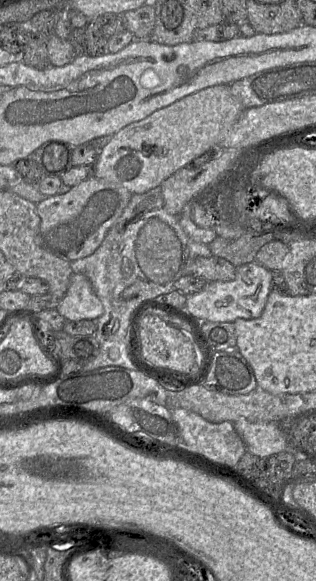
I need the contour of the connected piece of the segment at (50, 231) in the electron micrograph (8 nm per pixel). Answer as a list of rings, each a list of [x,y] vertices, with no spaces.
[[[93,175],[72,186],[65,194],[45,197],[36,204],[40,217],[36,243],[69,262],[87,257],[100,246],[131,197],[132,193],[126,188]]]

